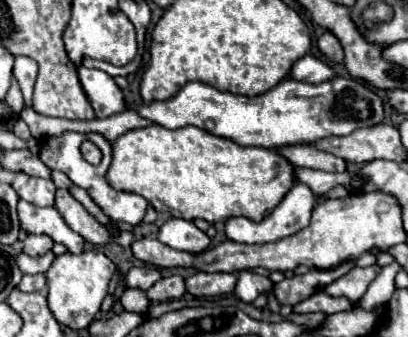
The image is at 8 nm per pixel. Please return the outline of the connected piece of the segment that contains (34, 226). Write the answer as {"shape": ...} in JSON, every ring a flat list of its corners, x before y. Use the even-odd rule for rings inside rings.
{"shape":[[20,199,18,217,20,217,22,227,28,233,36,233,36,235,44,233,52,237,54,243,66,245,70,253,76,253,76,255,82,253,84,237,76,235,76,231,72,231,68,223,64,223,64,217,56,211,56,207,36,207]]}

